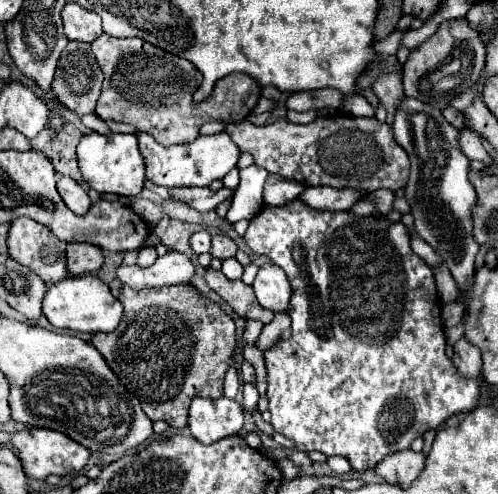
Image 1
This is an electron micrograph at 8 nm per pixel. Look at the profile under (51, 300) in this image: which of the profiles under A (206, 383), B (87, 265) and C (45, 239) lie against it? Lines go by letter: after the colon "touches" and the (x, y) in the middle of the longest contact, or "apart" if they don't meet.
A: touches (122, 312)
B: touches (81, 274)
C: touches (58, 282)

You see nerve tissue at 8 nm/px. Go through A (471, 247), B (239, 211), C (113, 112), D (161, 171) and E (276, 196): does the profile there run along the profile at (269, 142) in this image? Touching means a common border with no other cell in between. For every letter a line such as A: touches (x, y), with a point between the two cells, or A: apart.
A: touches (405, 152)
B: touches (262, 167)
C: touches (236, 122)
D: touches (233, 141)
E: touches (289, 179)

